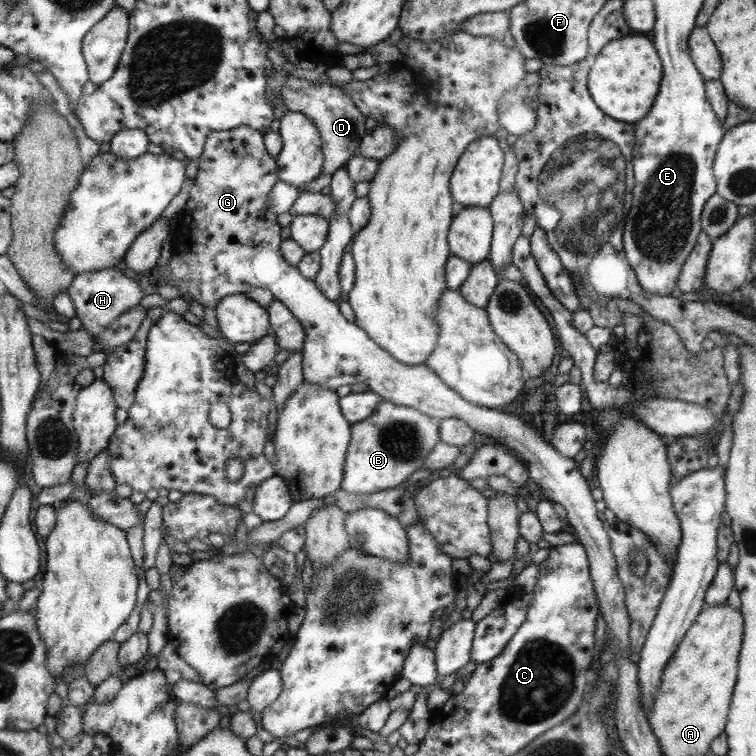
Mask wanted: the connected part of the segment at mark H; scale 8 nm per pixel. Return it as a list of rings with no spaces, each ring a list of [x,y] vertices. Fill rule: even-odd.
[[[119,267],[78,274],[76,278],[73,278],[73,284],[69,286],[66,293],[76,308],[75,318],[80,318],[82,329],[92,333],[95,342],[98,341],[98,337],[102,335],[106,327],[110,326],[120,315],[137,306],[146,296],[138,283],[133,278],[124,275]]]

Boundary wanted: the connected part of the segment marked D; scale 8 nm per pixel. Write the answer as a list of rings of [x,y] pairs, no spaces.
[[[289,74],[281,86],[281,94],[287,111],[308,115],[320,130],[326,157],[325,174],[343,168],[353,155],[358,154],[362,137],[368,132],[364,125],[366,116],[340,87],[326,81],[315,82]]]

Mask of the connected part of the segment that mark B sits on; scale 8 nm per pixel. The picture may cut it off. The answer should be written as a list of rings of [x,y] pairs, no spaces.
[[[383,401],[372,416],[353,424],[353,441],[345,458],[341,488],[354,494],[372,494],[395,486],[423,468],[434,447],[441,443],[439,422],[411,406]]]

